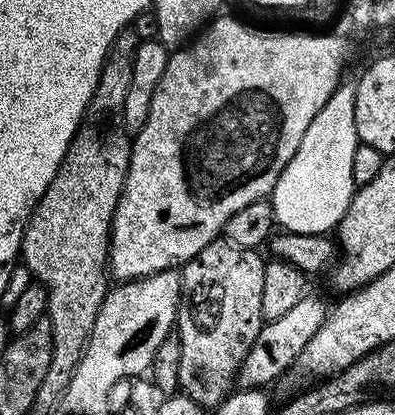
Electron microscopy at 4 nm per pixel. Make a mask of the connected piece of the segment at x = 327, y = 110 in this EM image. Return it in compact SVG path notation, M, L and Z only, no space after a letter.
M337 85L335 92L326 100L322 112L310 120L298 152L286 164L282 176L278 176L270 201L276 221L287 232L299 234L328 234L339 227L346 208L357 189L354 172L354 152L358 145L354 128L355 85Z

